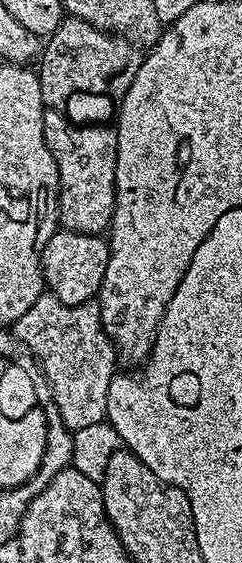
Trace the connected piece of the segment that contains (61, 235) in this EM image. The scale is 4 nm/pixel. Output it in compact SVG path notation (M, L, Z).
M57 228L41 246L41 274L45 277L45 290L68 306L92 302L101 292L108 259L109 243L104 237Z

